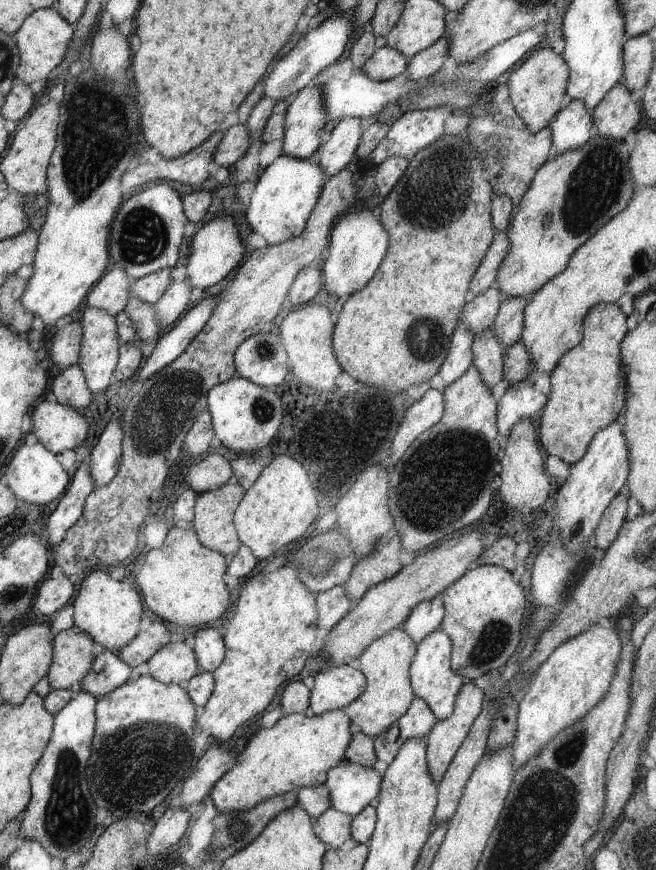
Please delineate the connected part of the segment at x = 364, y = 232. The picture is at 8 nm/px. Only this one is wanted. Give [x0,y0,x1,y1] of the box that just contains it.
[321,206,390,296]

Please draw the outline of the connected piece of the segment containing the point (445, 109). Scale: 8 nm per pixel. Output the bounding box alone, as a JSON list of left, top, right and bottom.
[369,105,454,166]

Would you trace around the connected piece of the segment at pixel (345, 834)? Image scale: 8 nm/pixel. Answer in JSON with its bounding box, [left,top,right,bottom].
[314,809,353,849]

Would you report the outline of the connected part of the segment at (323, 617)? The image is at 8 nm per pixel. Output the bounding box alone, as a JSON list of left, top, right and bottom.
[317,585,357,630]

